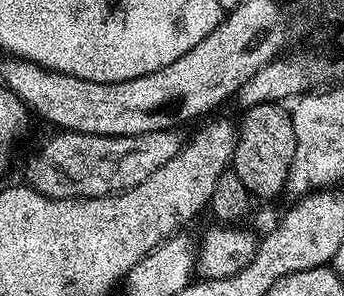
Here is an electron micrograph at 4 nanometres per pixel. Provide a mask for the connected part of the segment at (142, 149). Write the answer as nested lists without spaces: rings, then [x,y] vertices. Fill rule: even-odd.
[[[60,131],[27,162],[26,183],[41,195],[53,199],[102,198],[137,187],[156,169],[167,164],[181,147],[174,131],[141,133],[131,137]]]

